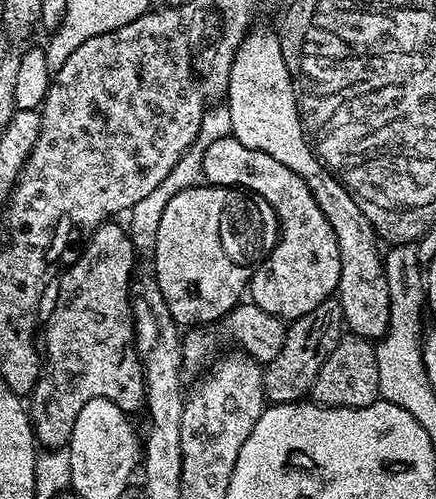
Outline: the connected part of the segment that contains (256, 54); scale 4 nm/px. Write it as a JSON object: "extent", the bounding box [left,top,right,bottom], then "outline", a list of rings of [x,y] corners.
{"extent":[225,33,391,340],"outline":[[[252,33],[239,47],[229,76],[225,107],[232,121],[231,133],[245,148],[273,156],[285,168],[297,172],[313,192],[313,198],[325,212],[325,218],[337,236],[341,256],[341,276],[337,297],[343,309],[346,329],[359,338],[378,340],[389,328],[391,297],[387,275],[383,272],[384,255],[379,254],[381,239],[376,234],[369,216],[357,208],[357,200],[343,183],[319,161],[299,118],[299,101],[295,98],[294,83],[281,56],[278,33]]]}

